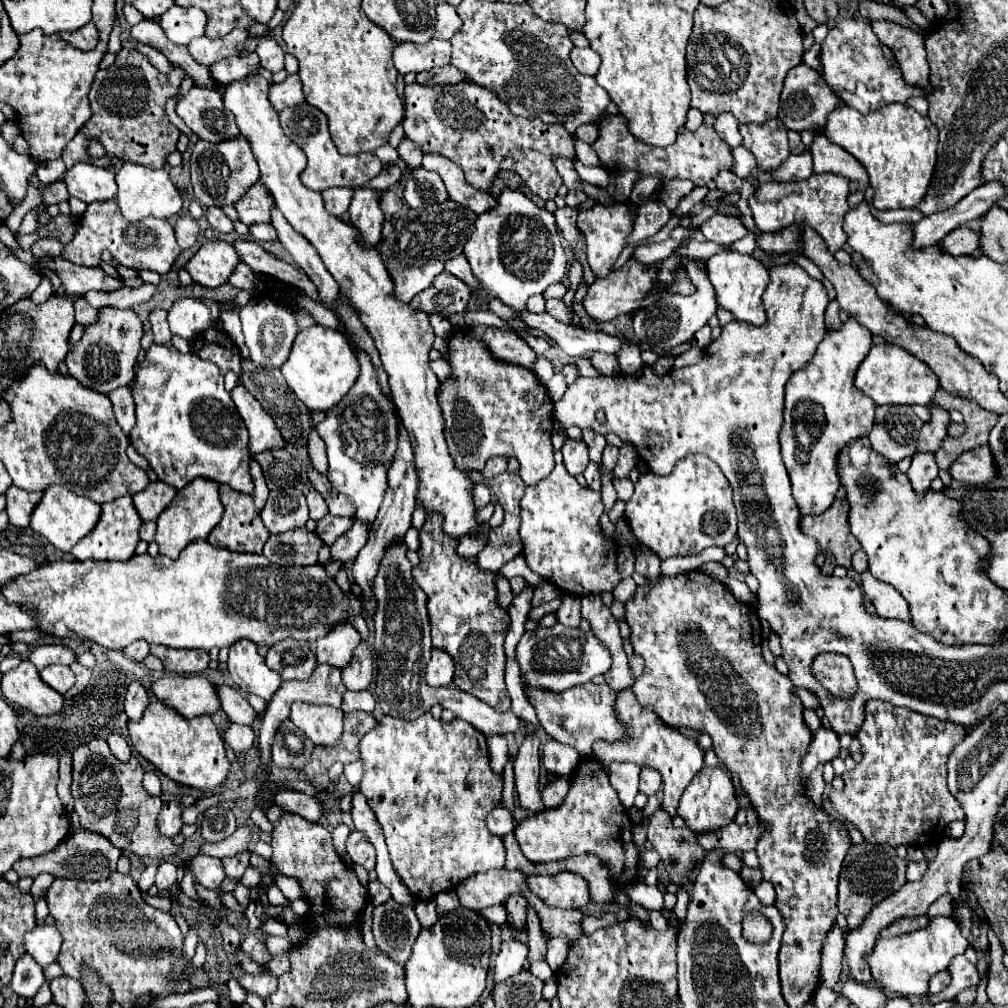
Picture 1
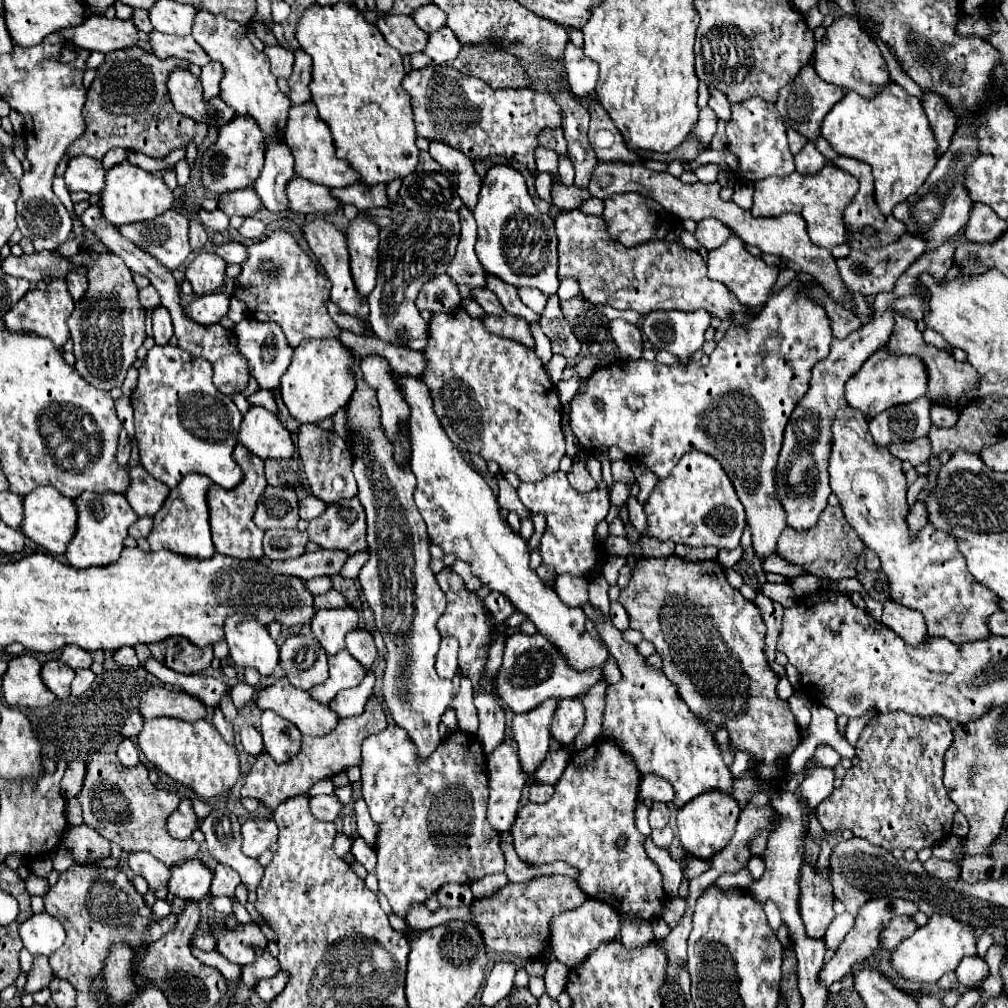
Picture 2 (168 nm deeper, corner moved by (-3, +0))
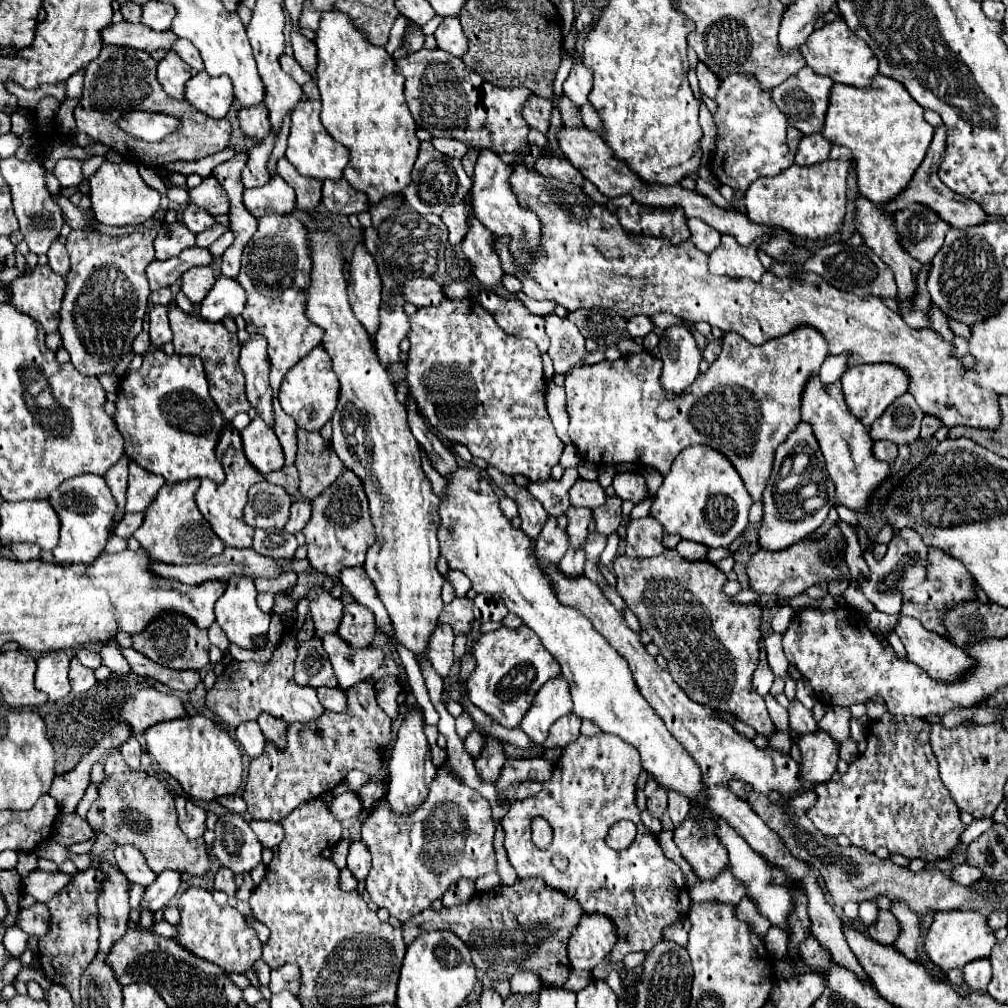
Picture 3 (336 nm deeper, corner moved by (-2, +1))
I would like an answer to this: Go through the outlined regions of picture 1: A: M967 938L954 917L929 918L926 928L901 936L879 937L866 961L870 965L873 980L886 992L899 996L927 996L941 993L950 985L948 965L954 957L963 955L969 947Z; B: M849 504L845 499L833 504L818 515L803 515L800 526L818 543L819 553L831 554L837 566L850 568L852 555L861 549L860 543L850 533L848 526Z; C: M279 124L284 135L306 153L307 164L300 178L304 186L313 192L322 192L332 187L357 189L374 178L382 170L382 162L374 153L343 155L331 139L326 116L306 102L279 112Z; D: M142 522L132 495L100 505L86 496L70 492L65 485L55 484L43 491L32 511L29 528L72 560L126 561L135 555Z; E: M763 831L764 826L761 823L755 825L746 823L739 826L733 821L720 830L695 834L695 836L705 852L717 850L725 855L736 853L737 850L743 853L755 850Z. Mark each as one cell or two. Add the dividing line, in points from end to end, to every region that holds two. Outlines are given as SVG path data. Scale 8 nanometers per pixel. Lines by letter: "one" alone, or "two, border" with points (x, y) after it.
A: two, border (946, 970), (938, 971), (929, 980), (929, 991)
B: one
C: one
D: two, border (101, 505), (95, 524), (68, 553)
E: one

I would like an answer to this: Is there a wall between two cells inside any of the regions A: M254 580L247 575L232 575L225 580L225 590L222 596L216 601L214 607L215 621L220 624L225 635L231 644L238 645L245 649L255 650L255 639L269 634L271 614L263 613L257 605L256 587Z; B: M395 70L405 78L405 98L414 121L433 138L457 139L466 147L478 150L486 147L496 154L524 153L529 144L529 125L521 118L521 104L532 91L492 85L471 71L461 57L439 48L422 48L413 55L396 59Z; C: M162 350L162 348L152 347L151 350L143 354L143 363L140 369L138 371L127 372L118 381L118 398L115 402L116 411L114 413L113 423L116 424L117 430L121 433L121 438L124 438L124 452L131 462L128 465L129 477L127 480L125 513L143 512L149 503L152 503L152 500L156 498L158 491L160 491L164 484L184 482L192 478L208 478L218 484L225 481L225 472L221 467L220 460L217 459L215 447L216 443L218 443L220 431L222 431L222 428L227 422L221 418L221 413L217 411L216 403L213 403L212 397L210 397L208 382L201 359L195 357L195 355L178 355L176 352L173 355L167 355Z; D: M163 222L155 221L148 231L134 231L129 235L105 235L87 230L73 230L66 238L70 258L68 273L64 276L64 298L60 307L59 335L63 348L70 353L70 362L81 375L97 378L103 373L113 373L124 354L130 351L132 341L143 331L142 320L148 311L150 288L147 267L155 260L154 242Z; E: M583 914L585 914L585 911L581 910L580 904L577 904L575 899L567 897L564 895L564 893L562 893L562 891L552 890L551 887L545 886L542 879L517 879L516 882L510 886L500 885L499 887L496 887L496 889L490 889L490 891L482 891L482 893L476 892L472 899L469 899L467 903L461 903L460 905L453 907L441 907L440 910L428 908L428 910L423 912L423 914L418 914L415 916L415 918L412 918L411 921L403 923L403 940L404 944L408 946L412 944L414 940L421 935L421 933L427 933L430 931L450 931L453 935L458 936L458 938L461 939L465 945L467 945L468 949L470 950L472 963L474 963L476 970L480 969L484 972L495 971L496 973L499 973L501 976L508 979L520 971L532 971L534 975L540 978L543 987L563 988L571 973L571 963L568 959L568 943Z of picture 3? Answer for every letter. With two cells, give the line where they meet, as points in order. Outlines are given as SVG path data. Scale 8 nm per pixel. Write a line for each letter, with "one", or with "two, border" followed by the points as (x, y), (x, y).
A: one
B: one
C: two, border (131, 462), (136, 462), (144, 469), (159, 474), (165, 483)
D: one
E: one

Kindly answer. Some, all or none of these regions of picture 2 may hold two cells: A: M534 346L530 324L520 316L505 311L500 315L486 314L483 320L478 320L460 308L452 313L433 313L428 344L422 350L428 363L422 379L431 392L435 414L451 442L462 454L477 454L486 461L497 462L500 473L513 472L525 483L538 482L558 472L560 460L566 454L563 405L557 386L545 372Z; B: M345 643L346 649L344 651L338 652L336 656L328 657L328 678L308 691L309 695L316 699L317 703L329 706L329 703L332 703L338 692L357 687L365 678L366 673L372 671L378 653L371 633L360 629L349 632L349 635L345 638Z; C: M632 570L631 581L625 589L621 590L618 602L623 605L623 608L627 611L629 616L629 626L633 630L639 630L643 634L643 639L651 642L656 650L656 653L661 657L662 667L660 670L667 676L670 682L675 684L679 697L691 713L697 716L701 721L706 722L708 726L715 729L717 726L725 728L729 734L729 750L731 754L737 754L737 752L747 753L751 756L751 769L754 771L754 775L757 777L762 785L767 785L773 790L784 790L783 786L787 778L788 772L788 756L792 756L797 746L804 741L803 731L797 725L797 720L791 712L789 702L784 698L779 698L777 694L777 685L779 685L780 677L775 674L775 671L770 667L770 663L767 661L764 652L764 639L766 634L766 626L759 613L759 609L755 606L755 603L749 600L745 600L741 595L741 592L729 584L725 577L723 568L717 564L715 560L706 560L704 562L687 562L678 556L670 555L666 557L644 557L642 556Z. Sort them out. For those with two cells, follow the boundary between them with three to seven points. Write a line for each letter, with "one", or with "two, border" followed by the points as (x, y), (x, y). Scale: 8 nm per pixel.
A: two, border (482, 320), (483, 325), (489, 331), (533, 349)
B: two, border (344, 650), (356, 661), (366, 672)
C: one

